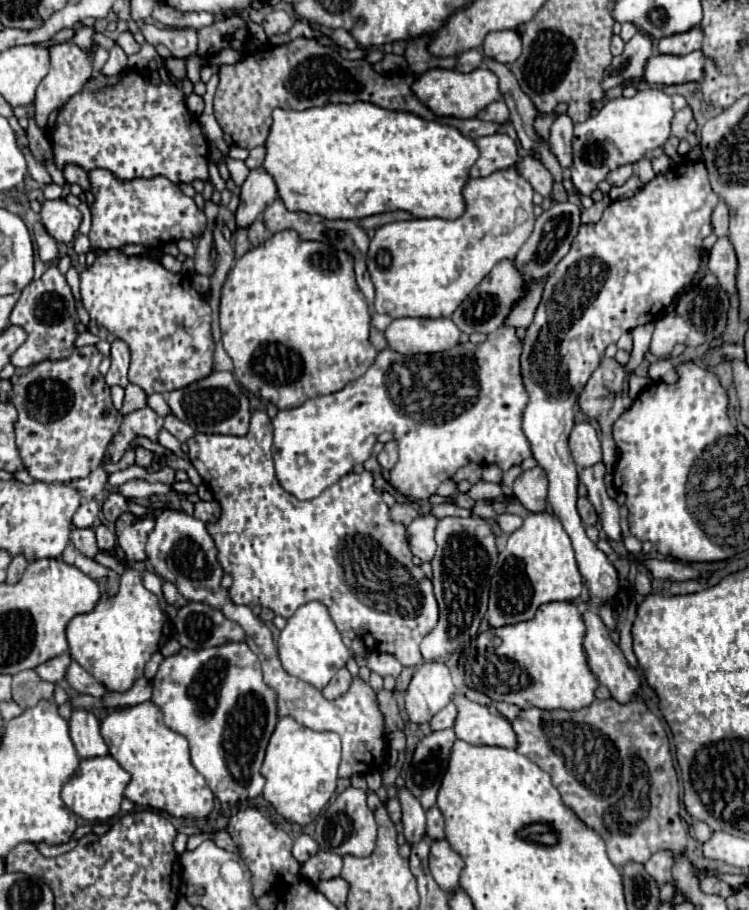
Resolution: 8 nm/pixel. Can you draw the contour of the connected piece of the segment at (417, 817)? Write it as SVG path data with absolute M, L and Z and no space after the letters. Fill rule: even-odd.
M397 787L397 795L395 795L401 803L403 809L403 827L405 827L405 839L407 843L417 843L423 839L425 835L425 809L421 807L421 803L417 803L417 797L407 789L407 787Z

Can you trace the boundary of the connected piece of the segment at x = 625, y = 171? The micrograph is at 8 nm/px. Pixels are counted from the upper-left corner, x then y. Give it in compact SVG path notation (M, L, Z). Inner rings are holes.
M623 165L623 167L615 169L615 171L611 171L609 177L607 177L607 181L609 181L611 185L623 185L623 183L629 181L629 177L633 177L633 173L635 173L633 165Z

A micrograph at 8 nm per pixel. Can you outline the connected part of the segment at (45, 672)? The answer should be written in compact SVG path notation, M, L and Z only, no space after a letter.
M63 653L63 655L59 655L55 659L49 659L47 663L39 665L35 671L37 671L37 675L41 679L51 681L51 683L59 683L61 679L65 679L69 665L71 665L71 655L69 653Z

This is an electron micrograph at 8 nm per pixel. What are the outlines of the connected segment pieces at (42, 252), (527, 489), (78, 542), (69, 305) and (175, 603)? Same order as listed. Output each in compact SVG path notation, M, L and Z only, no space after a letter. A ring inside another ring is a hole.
M41 221L35 223L33 227L33 233L35 233L35 241L37 241L37 249L39 249L39 257L49 263L57 257L57 241L47 233L47 229L43 227Z
M533 467L523 471L521 477L513 485L513 495L525 505L529 511L545 511L547 505L547 477L541 467Z
M71 529L71 541L73 545L85 555L85 557L95 557L99 553L97 541L95 541L95 531L93 529Z
M51 263L49 269L43 273L43 277L31 281L23 289L15 309L11 311L11 325L23 327L23 331L27 333L25 343L13 353L11 365L19 369L27 369L41 361L69 359L69 355L77 349L75 347L75 341L79 337L77 323L79 323L79 313L71 287L67 285L65 275L59 271L59 267Z
M163 581L163 587L161 587L161 591L163 591L163 597L165 597L165 601L171 605L171 607L183 607L185 603L187 603L187 599L177 591L177 587L173 587L173 583L169 583L169 581Z

